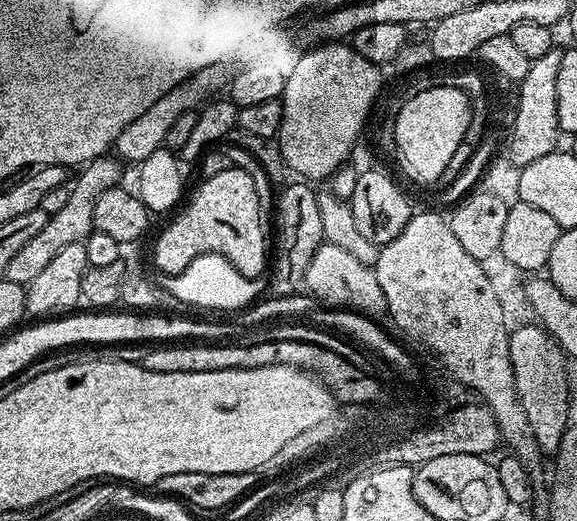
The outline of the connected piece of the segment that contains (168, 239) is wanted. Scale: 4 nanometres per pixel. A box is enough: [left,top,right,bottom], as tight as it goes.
[152,167,270,277]

